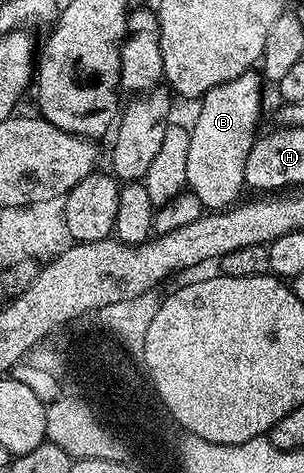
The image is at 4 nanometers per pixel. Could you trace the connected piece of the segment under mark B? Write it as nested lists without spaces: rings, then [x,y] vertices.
[[[248,71],[237,75],[229,83],[210,89],[201,98],[203,105],[195,117],[195,126],[189,132],[189,168],[185,170],[187,189],[200,200],[204,210],[226,211],[240,200],[239,192],[245,189],[245,159],[249,159],[249,151],[257,140],[255,128],[259,125],[259,116],[263,113],[263,85],[265,81],[258,72]]]

